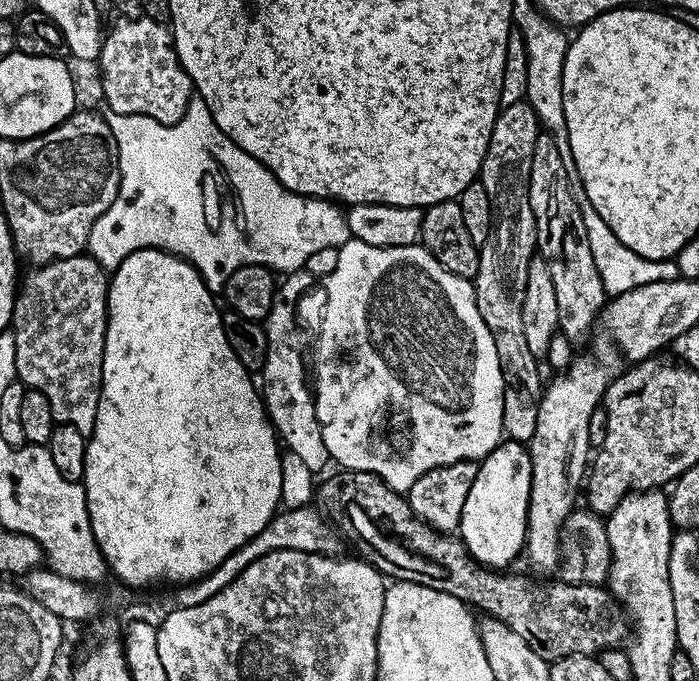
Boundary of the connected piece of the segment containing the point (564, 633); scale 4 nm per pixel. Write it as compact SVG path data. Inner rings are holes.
M336 470L333 476L325 475L319 481L318 487L314 493L315 503L318 505L319 511L330 521L331 527L335 529L341 537L344 536L357 548L359 555L367 560L369 564L373 564L385 577L391 578L393 581L405 580L406 582L414 582L422 586L430 586L430 590L442 590L446 594L450 594L454 598L464 601L465 604L473 609L481 608L484 614L487 614L493 620L501 620L506 626L510 626L510 630L514 630L514 634L518 634L521 638L526 638L526 642L530 642L530 650L534 650L534 654L538 654L538 658L555 662L566 658L567 656L590 656L595 657L601 652L605 652L608 648L619 648L625 643L626 637L630 632L630 624L626 619L626 613L619 604L616 603L616 597L608 591L607 587L598 584L565 584L563 582L555 582L556 584L535 584L528 576L515 576L512 570L489 570L479 564L471 554L466 550L464 541L452 534L443 532L435 532L428 524L423 524L420 519L412 512L412 507L408 504L407 499L401 493L396 492L386 482L382 482L382 478L378 478L369 472L349 472L347 470Z

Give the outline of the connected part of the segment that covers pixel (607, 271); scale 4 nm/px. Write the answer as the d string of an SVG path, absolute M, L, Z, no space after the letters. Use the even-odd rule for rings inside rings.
M575 170L569 171L570 190L574 194L574 202L578 202L578 210L582 210L582 222L586 222L586 234L590 242L590 254L594 254L594 266L598 266L598 278L602 278L602 286L609 297L622 294L626 290L634 290L638 286L646 286L646 282L658 282L659 280L675 280L680 276L679 267L675 259L651 260L634 254L598 218L598 211L593 211L590 200L584 200L584 187L580 184L580 176Z

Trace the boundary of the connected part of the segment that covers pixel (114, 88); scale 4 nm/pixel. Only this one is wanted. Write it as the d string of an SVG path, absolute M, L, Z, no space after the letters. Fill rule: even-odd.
M146 15L138 18L116 18L112 29L109 27L104 33L98 67L100 67L100 88L104 91L108 112L145 116L154 118L154 122L159 124L173 124L183 118L186 106L194 98L192 79L180 65L171 27L168 24L159 24Z

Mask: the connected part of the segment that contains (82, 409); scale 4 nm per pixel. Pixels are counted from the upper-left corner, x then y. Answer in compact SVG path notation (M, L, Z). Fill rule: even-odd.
M81 254L41 264L31 269L28 277L21 279L12 311L10 331L16 347L16 375L21 384L42 390L50 410L54 410L57 424L69 424L89 437L94 430L100 401L104 339L108 325L109 273L93 256Z

